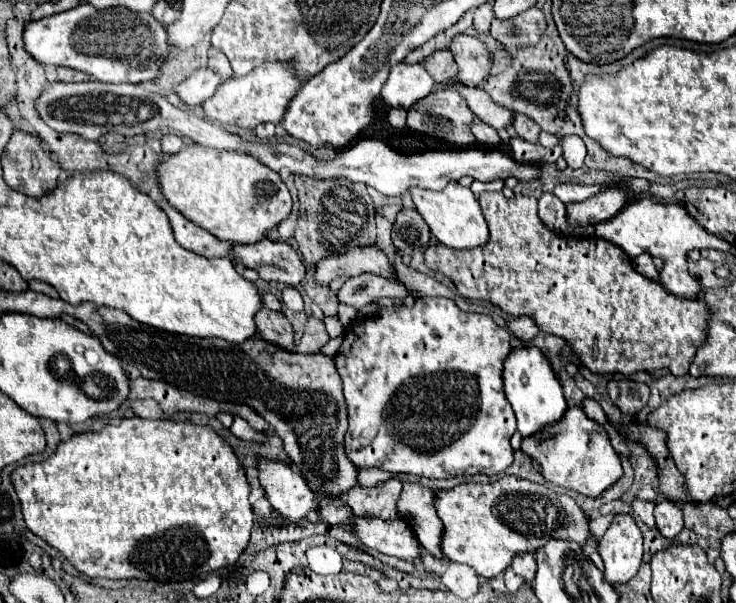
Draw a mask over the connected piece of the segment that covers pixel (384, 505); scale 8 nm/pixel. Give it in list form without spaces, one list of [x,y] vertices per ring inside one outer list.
[[[395,477],[375,487],[357,485],[347,493],[347,505],[351,507],[353,515],[377,513],[377,517],[397,517],[397,493],[401,493],[401,481]]]

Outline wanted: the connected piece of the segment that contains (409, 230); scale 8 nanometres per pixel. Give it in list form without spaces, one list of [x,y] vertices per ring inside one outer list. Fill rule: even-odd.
[[[401,209],[393,223],[393,245],[397,251],[413,251],[425,247],[431,239],[429,227],[415,209]]]

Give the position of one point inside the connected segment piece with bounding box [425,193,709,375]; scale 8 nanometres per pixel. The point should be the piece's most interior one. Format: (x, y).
(584, 289)

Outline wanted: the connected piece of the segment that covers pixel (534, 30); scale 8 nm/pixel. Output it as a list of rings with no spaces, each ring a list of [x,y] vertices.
[[[531,7],[507,21],[493,19],[489,31],[509,51],[515,51],[515,49],[537,45],[545,29],[547,29],[547,23],[545,23],[543,11],[539,7]]]

